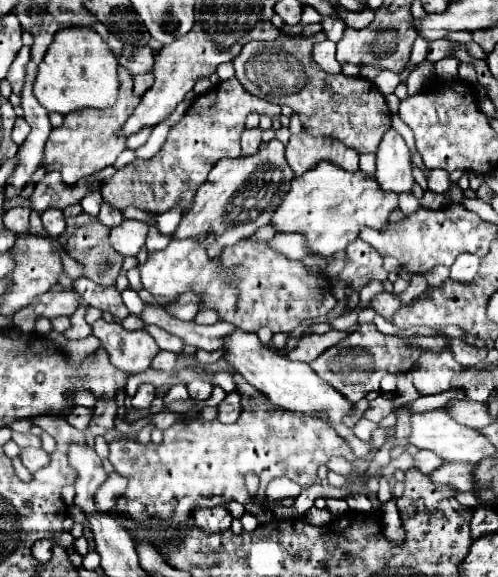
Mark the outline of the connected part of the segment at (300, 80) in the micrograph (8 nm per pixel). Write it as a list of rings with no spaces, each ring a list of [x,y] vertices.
[[[282,35],[278,41],[250,41],[232,63],[236,79],[248,93],[276,105],[292,107],[294,113],[298,113],[302,127],[314,137],[334,137],[362,155],[376,153],[382,135],[390,127],[386,99],[380,97],[372,81],[318,71],[310,57],[310,47],[298,47],[298,37]]]

